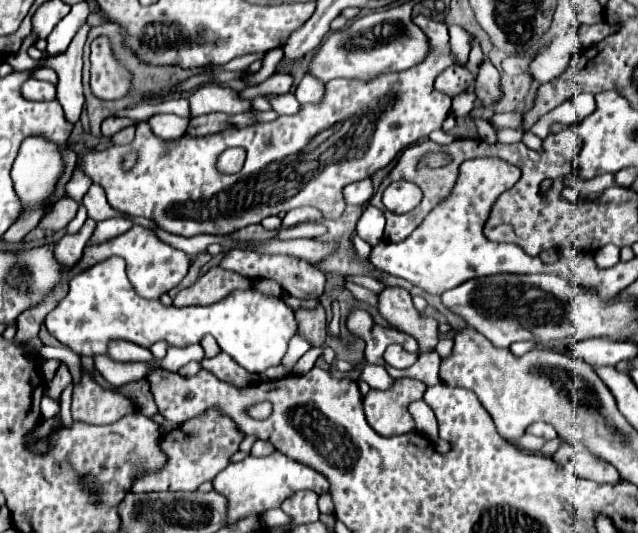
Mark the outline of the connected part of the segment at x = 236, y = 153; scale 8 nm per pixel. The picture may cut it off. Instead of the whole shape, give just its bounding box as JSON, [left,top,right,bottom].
[217,148,246,172]

